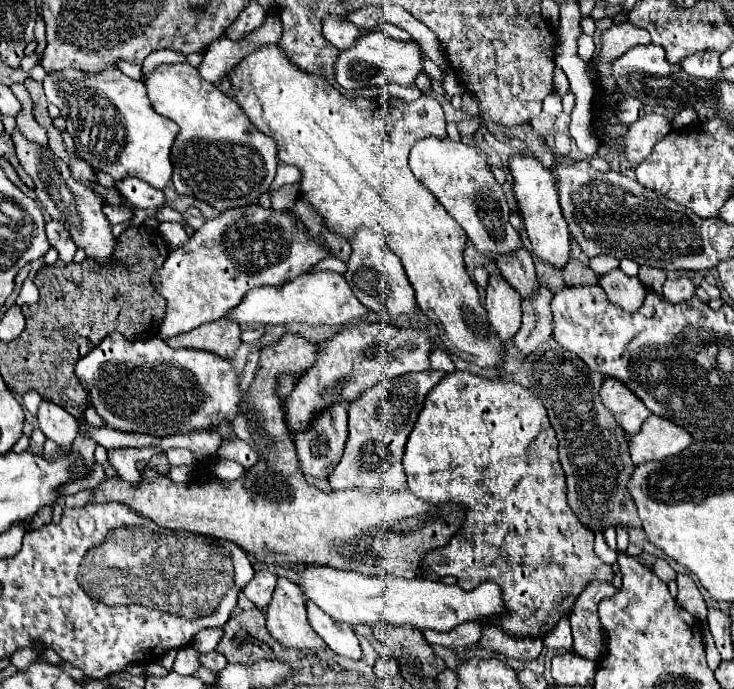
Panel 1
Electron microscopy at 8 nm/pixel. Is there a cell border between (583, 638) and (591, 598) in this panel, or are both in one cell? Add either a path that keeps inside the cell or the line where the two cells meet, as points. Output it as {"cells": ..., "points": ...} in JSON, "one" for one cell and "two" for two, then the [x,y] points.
{"cells":"one","points":[[578,611]]}

